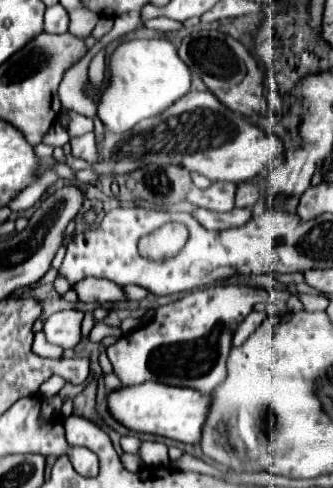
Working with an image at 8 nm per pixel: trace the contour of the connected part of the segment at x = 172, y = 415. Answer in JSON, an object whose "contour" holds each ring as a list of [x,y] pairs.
{"contour":[[[159,382],[135,384],[135,386],[121,386],[107,394],[107,410],[109,414],[133,432],[155,434],[175,442],[197,444],[201,438],[201,430],[205,424],[205,414],[209,410],[211,396],[203,396],[191,388],[177,388]]]}

